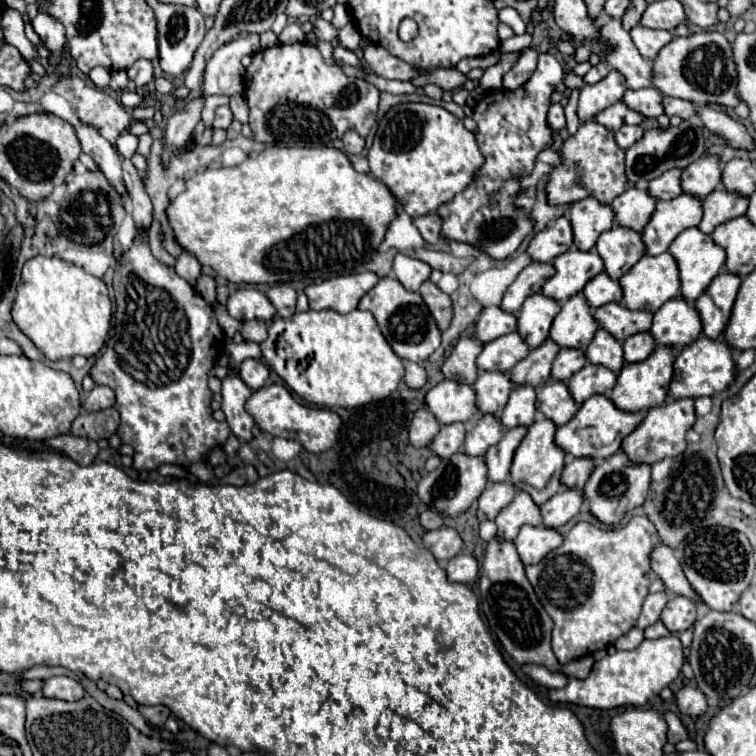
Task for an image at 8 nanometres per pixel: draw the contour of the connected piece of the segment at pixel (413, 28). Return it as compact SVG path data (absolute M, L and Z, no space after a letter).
M405 18L398 29L399 38L404 42L410 42L418 34L418 26L411 18Z

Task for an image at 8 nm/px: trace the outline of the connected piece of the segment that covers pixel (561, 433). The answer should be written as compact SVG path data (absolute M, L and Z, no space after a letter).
M591 396L589 400L585 400L581 404L581 408L577 410L577 414L563 426L557 428L555 434L555 444L557 448L561 448L563 452L575 456L575 458L591 458L591 460L603 460L607 456L613 456L619 448L625 436L629 436L637 426L639 420L643 420L643 412L623 412L619 408L615 408L615 404L605 398L605 396Z

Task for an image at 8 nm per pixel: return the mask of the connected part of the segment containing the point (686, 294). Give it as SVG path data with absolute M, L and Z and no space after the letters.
M687 228L683 230L669 246L669 254L675 258L679 268L679 280L681 280L681 296L687 302L695 302L711 284L711 280L723 270L725 266L725 250L713 242L709 234L703 234L699 228Z

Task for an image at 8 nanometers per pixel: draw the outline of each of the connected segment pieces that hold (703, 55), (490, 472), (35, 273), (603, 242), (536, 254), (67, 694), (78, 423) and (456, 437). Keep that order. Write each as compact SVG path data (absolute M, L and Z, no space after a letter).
M697 32L685 38L673 38L653 60L653 84L659 92L663 92L663 96L689 100L695 104L719 104L735 108L741 102L737 96L735 58L729 40L721 32Z
M527 428L507 430L505 436L503 436L495 446L491 446L491 448L485 452L487 478L489 478L491 482L509 480L509 470L511 470L513 454L515 454L519 442L523 440L525 432L527 432Z
M35 256L25 262L12 318L19 330L49 358L95 356L105 344L111 326L112 303L103 280L57 256Z
M621 226L603 232L595 248L605 264L607 276L611 276L613 280L619 280L645 256L645 244L641 240L641 234Z
M565 216L557 218L555 226L545 228L535 234L531 240L527 254L535 262L553 262L555 256L573 248L573 230Z
M53 676L49 680L45 680L43 686L43 694L49 698L59 698L59 700L67 700L67 702L75 702L81 700L85 690L81 688L81 684L69 676Z
M107 408L101 412L83 412L73 420L71 434L89 438L89 440L101 440L111 438L119 426L119 412L115 408Z
M461 422L441 426L439 434L431 442L431 452L437 454L439 458L453 456L463 446L463 440L465 440L465 426Z

